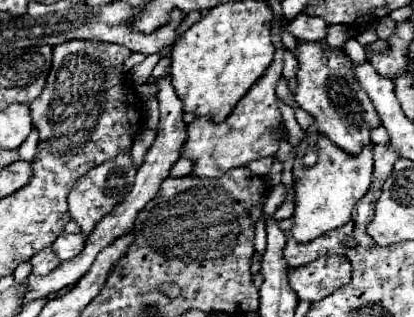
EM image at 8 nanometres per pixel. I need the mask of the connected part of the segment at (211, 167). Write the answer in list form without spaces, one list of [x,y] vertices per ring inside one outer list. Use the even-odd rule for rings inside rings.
[[[273,29],[273,45],[276,51],[273,63],[267,67],[267,73],[253,85],[253,89],[247,91],[247,95],[237,103],[237,107],[221,125],[211,125],[209,117],[197,117],[191,125],[187,125],[187,139],[183,143],[181,155],[193,161],[193,169],[189,173],[191,177],[219,179],[219,169],[225,173],[229,169],[247,165],[255,159],[275,153],[275,137],[271,137],[271,125],[283,125],[275,95],[275,85],[279,81],[279,73],[283,71],[285,50],[279,29]]]

